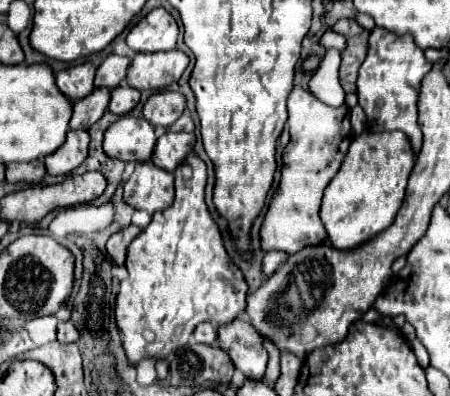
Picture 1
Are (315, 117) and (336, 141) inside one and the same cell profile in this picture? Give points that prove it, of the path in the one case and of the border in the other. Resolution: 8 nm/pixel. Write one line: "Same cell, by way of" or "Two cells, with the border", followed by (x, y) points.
Same cell, by way of (327, 131)

